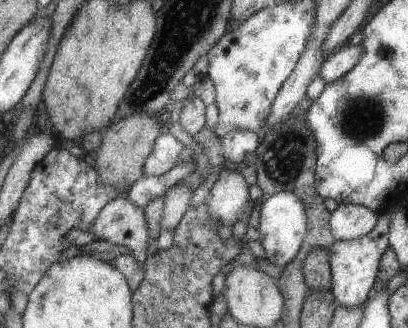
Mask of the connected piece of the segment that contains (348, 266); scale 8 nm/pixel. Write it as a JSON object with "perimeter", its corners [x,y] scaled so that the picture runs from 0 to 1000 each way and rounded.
{"perimeter":[[[929,652],[924,689],[877,729],[821,735],[806,756],[809,802],[814,805],[814,848],[819,872],[814,890],[824,902],[831,936],[875,939],[900,921],[907,893],[919,878],[924,829],[929,829],[929,787],[944,756],[953,750],[951,710],[951,652]]]}

